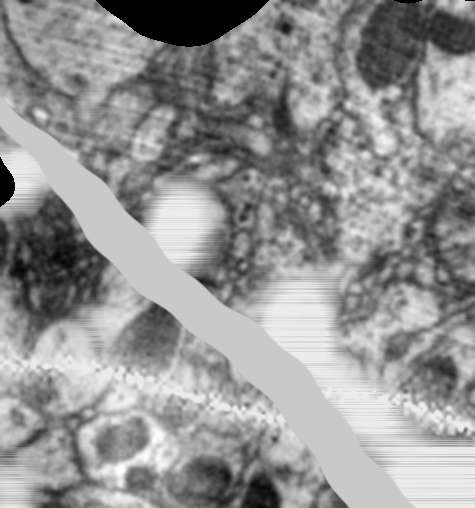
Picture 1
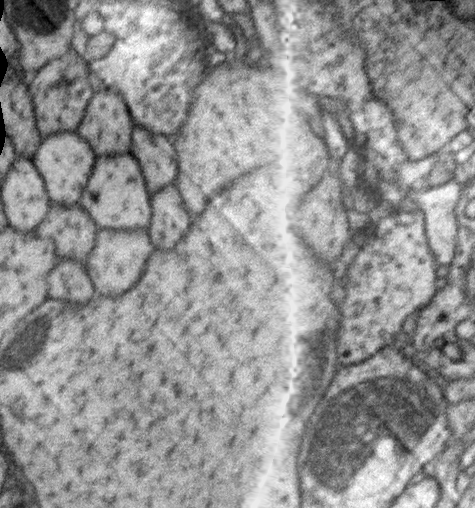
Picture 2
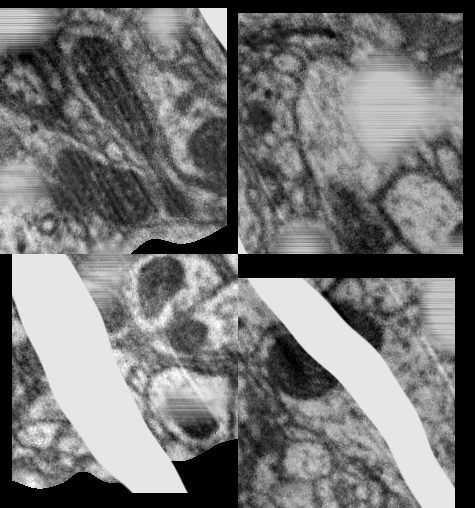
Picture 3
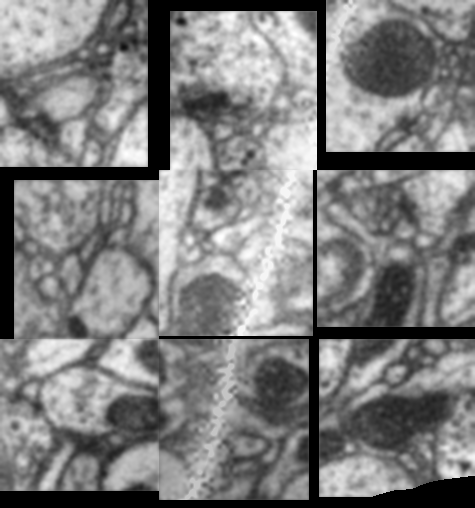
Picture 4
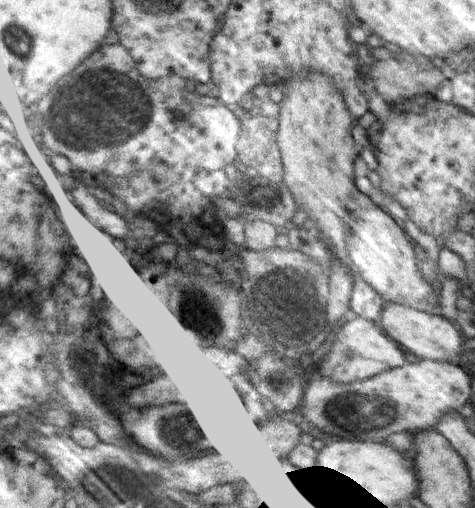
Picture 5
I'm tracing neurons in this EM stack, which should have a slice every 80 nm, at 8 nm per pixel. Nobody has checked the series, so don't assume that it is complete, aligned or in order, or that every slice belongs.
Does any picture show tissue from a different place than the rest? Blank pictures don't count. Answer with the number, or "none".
2

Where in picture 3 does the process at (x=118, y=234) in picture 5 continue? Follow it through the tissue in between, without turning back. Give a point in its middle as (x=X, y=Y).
(x=302, y=461)

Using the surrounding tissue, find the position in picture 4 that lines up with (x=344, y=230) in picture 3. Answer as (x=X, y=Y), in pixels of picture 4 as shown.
(x=167, y=289)

